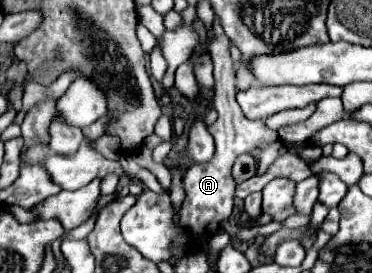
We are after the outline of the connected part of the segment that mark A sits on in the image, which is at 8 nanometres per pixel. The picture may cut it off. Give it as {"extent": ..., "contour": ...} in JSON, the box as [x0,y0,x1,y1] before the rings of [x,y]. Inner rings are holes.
{"extent":[178,21,278,251],"contour":[[[214,21],[214,41],[210,43],[210,57],[214,63],[214,109],[218,111],[218,119],[214,125],[208,126],[210,135],[216,141],[216,153],[210,163],[196,163],[192,165],[184,177],[184,189],[186,189],[186,199],[180,207],[180,225],[178,229],[184,231],[190,237],[190,251],[202,249],[202,241],[210,237],[220,221],[228,219],[232,213],[232,201],[234,201],[234,189],[236,183],[232,179],[232,165],[238,155],[242,153],[252,153],[254,149],[262,149],[270,145],[272,141],[278,141],[276,131],[270,131],[264,127],[264,121],[252,121],[246,119],[240,105],[236,103],[236,87],[234,87],[234,77],[236,69],[230,59],[230,41],[224,37],[224,31],[220,31],[220,21]]]}

